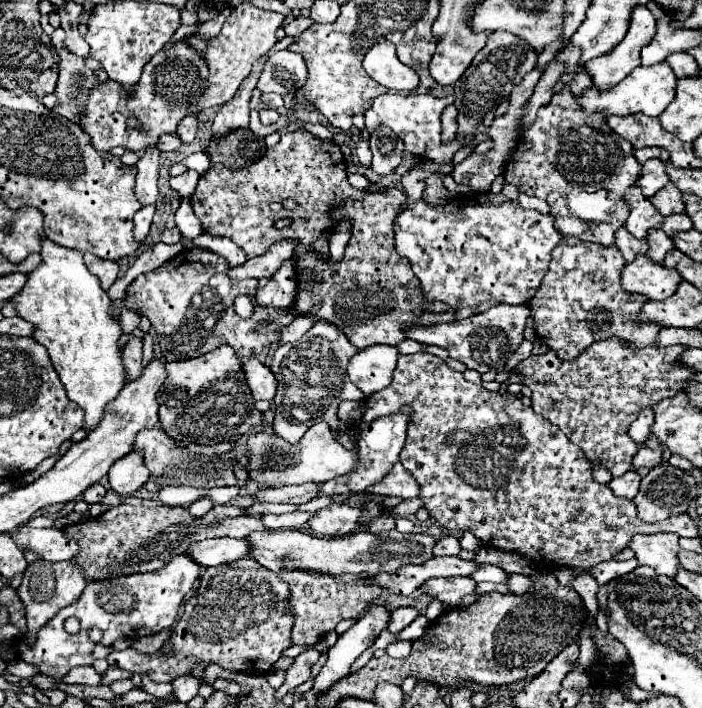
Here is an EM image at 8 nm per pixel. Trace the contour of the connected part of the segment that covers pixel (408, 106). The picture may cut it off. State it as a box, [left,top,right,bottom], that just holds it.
[364,93,472,165]

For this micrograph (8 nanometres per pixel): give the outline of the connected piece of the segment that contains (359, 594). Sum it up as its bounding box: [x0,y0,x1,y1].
[280,571,380,645]

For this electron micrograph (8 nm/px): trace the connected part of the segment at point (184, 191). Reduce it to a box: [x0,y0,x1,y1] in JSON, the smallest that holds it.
[170,171,200,199]

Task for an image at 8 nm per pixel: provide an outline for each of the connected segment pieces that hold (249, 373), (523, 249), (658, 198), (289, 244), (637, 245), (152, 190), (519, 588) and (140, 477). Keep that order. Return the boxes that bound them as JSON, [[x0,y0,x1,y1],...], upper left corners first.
[[242,357,278,401],[396,193,556,309],[650,183,684,217],[230,239,296,279],[614,227,646,263],[136,145,158,205],[506,575,532,595],[108,449,150,497]]

